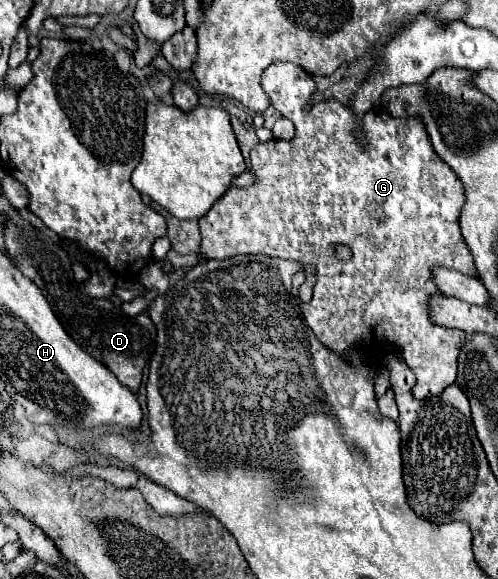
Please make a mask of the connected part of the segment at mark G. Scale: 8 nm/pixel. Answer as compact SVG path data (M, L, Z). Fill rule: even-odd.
M275 62L275 64L271 64L265 72L263 72L263 76L261 76L261 86L263 86L263 90L265 90L266 94L269 96L269 102L271 102L271 106L283 116L283 118L287 118L287 120L291 120L293 122L293 126L295 126L295 132L297 132L297 136L295 136L295 142L279 142L279 140L269 140L269 142L261 142L261 144L257 144L253 150L251 150L251 166L253 166L253 172L257 174L257 184L255 186L251 186L251 188L229 188L229 192L225 192L225 196L221 196L221 200L217 200L217 204L213 204L213 208L199 220L199 228L203 230L203 240L201 240L201 254L205 256L205 258L213 258L213 260L227 260L227 258L233 258L233 256L239 256L239 254L265 254L265 256L271 256L271 258L283 258L283 260L295 260L295 262L299 262L301 266L303 266L299 272L293 278L293 295L298 295L299 286L305 282L307 278L307 274L305 272L304 266L313 266L315 268L315 286L313 286L313 298L311 298L311 302L303 302L300 297L295 297L299 306L301 306L301 310L303 310L303 316L305 316L305 320L307 320L307 324L309 324L309 328L315 332L315 336L319 338L319 342L323 344L323 346L327 346L331 352L335 352L335 354L339 354L343 360L349 360L349 354L347 352L363 352L365 356L367 356L367 360L371 362L371 358L375 358L375 364L379 364L379 360L383 358L383 352L387 352L387 350L393 350L393 352L399 352L399 356L407 362L407 366L415 372L415 378L417 378L417 382L415 382L415 386L413 386L413 398L417 398L417 400L425 400L425 398L429 398L429 396L437 396L441 390L445 390L447 386L451 386L453 382L455 382L455 376L457 376L457 354L459 354L459 348L461 348L461 340L465 340L465 334L461 332L461 330L451 330L451 328L443 328L443 326L435 326L435 324L431 324L429 322L429 314L427 314L427 300L429 300L429 296L431 294L437 294L437 288L435 288L435 284L429 280L429 268L433 268L433 266L437 266L437 264L443 264L443 266L447 266L447 268L453 268L453 270L459 270L459 272L465 272L465 274L471 274L471 276L475 276L475 268L473 268L473 258L469 256L469 250L465 248L465 242L461 240L461 232L459 232L459 224L457 224L457 220L459 220L459 212L461 212L461 206L463 206L463 188L461 188L461 182L457 180L457 176L451 172L451 168L443 162L443 160L439 160L439 156L435 154L435 152L431 152L431 144L429 144L429 138L425 136L425 128L421 128L421 122L419 120L393 120L389 114L383 114L383 108L381 108L381 114L379 114L379 108L373 108L373 110L369 110L369 112L365 112L363 116L361 116L361 120L357 118L357 114L355 112L349 112L349 106L343 106L343 104L337 104L337 102L319 102L319 104L315 104L313 108L311 108L311 112L303 112L303 106L305 106L305 102L309 100L309 96L313 94L313 90L315 90L315 84L313 84L313 78L309 78L301 68L297 68L295 64L289 64L289 62ZM355 132L363 132L365 134L365 140L357 140L355 138ZM339 244L345 244L345 246L349 246L349 250L351 250L351 258L349 260L341 260L341 258L337 258L335 256L335 250L337 250L337 246Z

